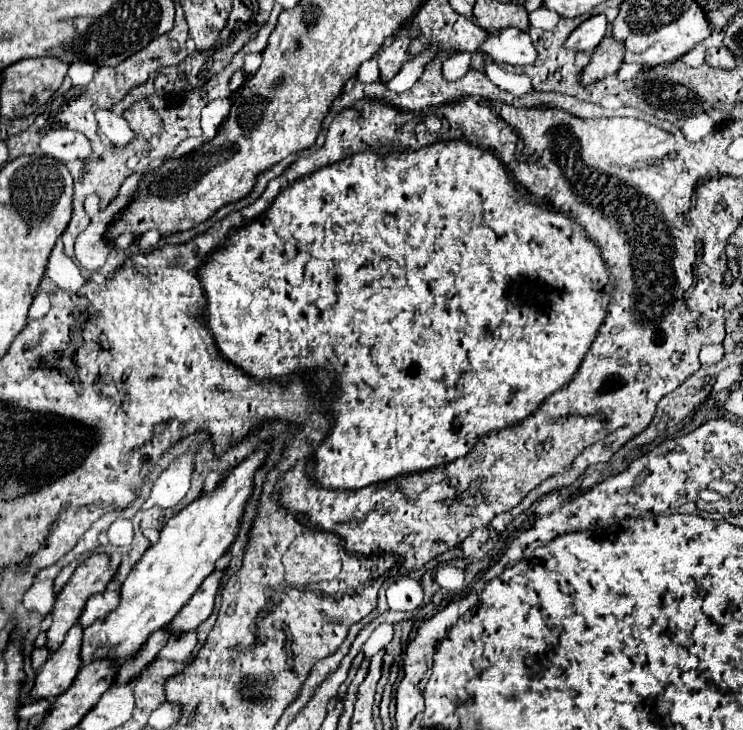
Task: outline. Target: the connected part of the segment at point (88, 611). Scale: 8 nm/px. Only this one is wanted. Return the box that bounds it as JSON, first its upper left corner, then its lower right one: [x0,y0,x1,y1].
[80,590,120,628]

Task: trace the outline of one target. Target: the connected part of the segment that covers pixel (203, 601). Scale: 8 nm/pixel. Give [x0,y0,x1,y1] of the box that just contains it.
[170,570,226,634]

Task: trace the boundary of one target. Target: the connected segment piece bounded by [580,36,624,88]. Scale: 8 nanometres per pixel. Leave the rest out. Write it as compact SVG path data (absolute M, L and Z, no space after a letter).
M606 36L602 40L602 44L596 46L588 66L582 70L580 84L586 88L586 86L592 86L592 84L604 80L606 76L618 72L618 68L622 64L622 56L624 56L624 48L620 48L620 44L616 44L616 40Z

